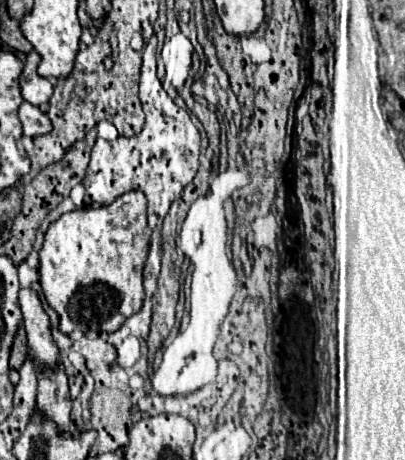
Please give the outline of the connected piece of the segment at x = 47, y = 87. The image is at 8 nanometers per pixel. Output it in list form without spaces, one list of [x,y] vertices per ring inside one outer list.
[[[33,50],[27,56],[23,74],[19,78],[21,84],[21,96],[23,100],[27,100],[33,106],[45,106],[49,102],[49,98],[53,96],[53,84],[37,74],[37,64],[39,64],[39,54]]]

